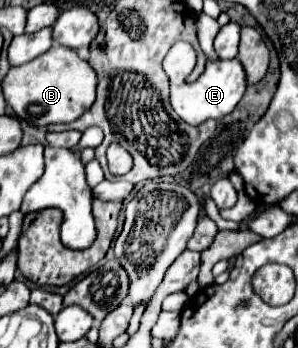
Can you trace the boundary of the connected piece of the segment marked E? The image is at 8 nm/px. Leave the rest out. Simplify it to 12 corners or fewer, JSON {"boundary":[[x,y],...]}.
{"boundary":[[238,59],[208,61],[194,83],[170,87],[176,115],[220,121],[246,91]]}

